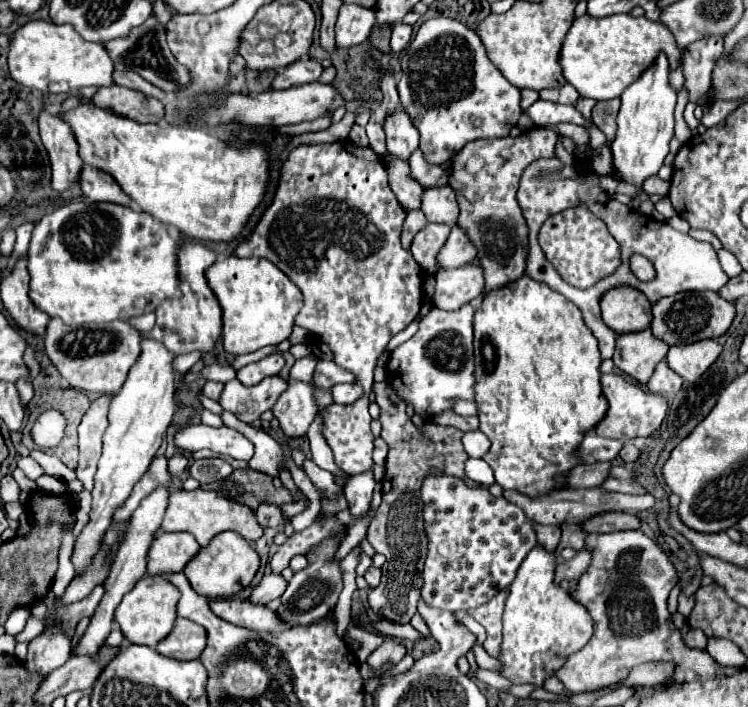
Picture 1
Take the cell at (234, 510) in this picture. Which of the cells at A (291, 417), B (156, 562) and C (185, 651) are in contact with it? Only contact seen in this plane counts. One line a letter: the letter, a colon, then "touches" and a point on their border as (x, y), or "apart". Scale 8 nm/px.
A: apart
B: touches (186, 532)
C: apart

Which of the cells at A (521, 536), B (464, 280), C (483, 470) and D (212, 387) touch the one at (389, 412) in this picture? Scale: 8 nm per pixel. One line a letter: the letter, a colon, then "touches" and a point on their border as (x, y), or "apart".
A: touches (422, 515)
B: apart
C: touches (467, 476)
D: apart

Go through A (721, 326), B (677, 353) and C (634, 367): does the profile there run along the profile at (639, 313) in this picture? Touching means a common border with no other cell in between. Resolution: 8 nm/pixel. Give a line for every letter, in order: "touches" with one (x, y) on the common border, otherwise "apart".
A: touches (651, 315)
B: apart
C: touches (632, 331)

